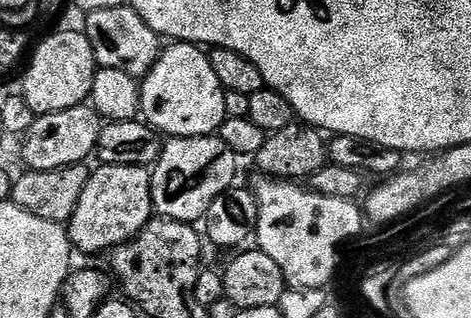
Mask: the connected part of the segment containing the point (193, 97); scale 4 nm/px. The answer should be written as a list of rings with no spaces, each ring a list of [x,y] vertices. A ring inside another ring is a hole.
[[[172,41],[171,46],[162,51],[153,68],[141,79],[139,88],[139,108],[142,117],[152,130],[167,138],[209,138],[218,135],[221,124],[227,119],[225,96],[221,80],[213,72],[213,64],[207,59],[208,51],[193,42]]]

